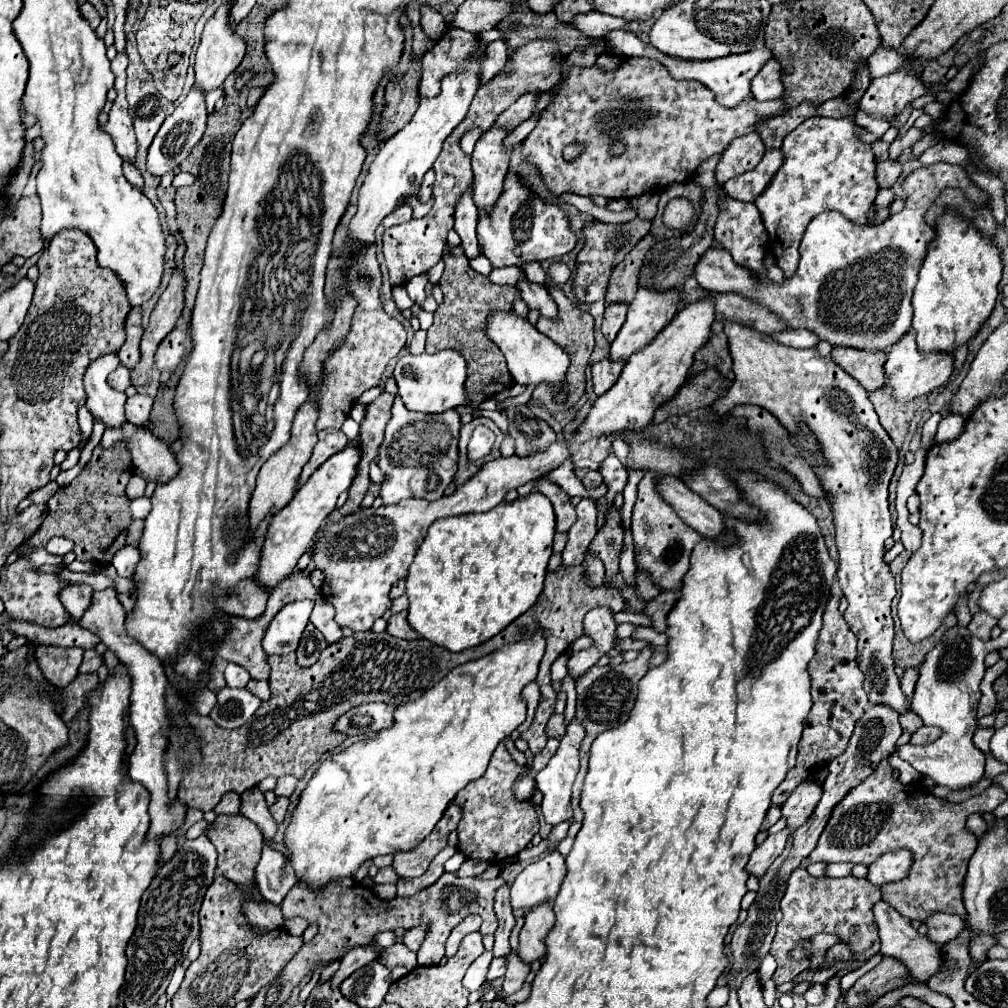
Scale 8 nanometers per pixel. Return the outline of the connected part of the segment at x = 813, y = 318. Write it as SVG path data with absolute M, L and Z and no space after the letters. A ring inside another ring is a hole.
M939 162L933 166L923 166L905 178L905 208L899 214L889 216L879 226L851 224L851 220L847 220L839 212L821 212L819 216L815 216L809 222L799 246L799 266L795 274L791 278L785 278L781 284L759 278L755 276L755 272L747 272L747 268L731 260L731 254L727 250L709 250L695 266L695 278L699 286L705 290L747 296L751 302L763 304L769 312L775 312L789 328L807 328L813 334L817 334L819 340L825 340L833 346L887 352L887 348L891 348L891 344L897 344L911 328L913 288L917 284L917 274L923 266L923 258L927 256L927 244L935 240L935 230L929 224L925 224L925 212L941 196L943 188L959 188L975 208L991 210L989 194L969 178L967 166Z

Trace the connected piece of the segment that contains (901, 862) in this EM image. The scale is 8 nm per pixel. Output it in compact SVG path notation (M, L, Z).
M899 848L893 852L883 854L869 866L869 876L875 886L881 886L885 882L897 882L903 880L909 874L909 868L913 864L913 852L907 848Z

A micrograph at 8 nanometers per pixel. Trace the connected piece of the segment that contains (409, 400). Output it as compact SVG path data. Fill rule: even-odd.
M451 348L437 354L419 354L419 356L405 354L403 358L399 358L393 376L399 386L399 396L407 410L437 414L460 405L473 407L469 402L465 402L465 388L463 388L467 380L467 362L463 360L461 352L455 352Z

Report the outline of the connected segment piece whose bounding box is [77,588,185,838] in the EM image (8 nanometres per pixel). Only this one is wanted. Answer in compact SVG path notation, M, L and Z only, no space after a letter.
M105 588L101 592L93 592L91 608L79 618L79 626L87 628L89 632L99 634L105 646L109 646L117 658L129 668L131 682L133 682L133 692L131 692L131 726L135 730L137 746L131 754L131 766L129 774L131 780L141 782L149 794L151 794L151 804L149 804L149 816L151 816L151 838L165 836L173 832L175 828L181 826L185 818L185 806L171 806L169 810L169 794L167 794L167 774L163 768L163 754L169 744L169 720L165 714L165 688L167 688L167 676L161 666L161 662L147 652L143 646L139 646L135 640L131 640L125 632L125 608L117 598L115 588Z

